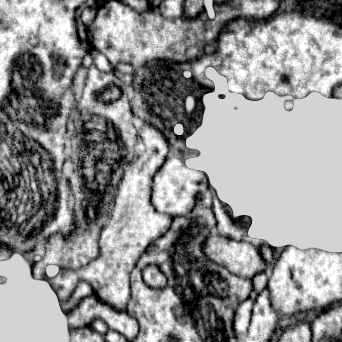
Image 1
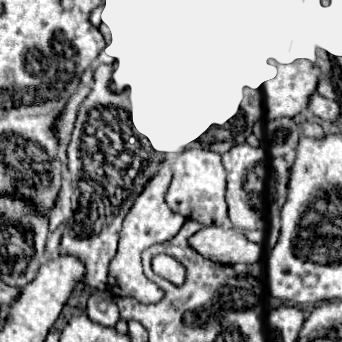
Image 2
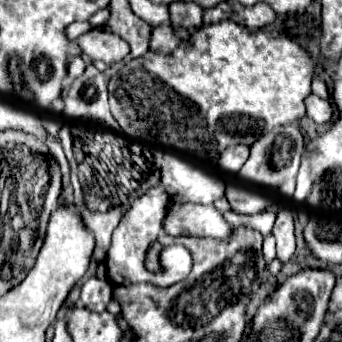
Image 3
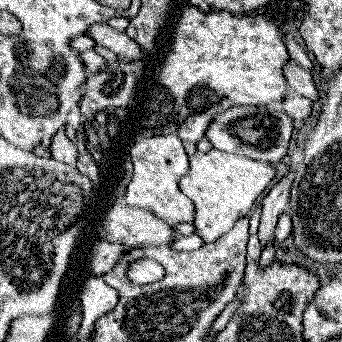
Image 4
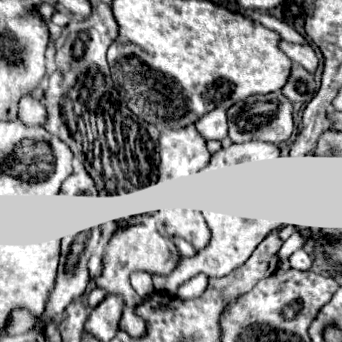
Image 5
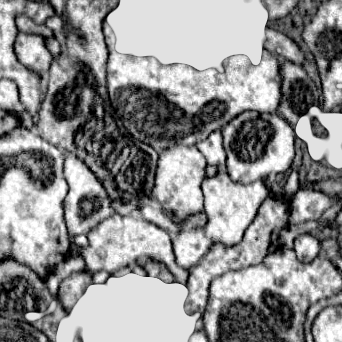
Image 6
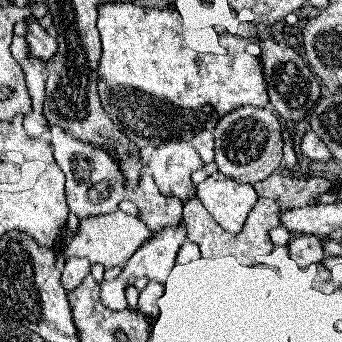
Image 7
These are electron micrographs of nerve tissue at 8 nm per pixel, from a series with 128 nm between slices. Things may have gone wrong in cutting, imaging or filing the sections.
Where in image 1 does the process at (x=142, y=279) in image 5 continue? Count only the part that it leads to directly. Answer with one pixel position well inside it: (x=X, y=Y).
(x=134, y=225)

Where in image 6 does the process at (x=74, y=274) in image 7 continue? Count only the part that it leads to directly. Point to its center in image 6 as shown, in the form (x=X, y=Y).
(x=73, y=290)

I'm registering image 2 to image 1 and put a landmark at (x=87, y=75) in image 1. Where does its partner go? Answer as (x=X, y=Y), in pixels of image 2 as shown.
(x=101, y=72)

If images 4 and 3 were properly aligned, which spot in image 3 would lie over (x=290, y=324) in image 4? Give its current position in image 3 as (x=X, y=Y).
(x=310, y=314)

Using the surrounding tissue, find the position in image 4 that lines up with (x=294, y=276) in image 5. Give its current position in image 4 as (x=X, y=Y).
(x=278, y=256)

